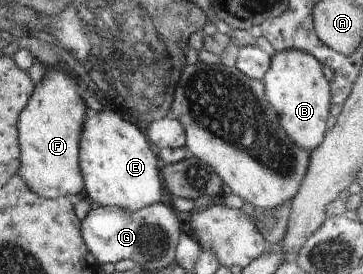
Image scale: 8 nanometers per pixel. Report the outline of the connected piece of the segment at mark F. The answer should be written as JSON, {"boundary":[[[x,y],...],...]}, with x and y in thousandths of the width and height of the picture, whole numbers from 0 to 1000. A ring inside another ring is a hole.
{"boundary":[[[132,245],[50,431],[55,639],[85,701],[152,730],[218,708],[234,686],[218,536],[245,394],[226,350],[229,307],[207,277]]]}

